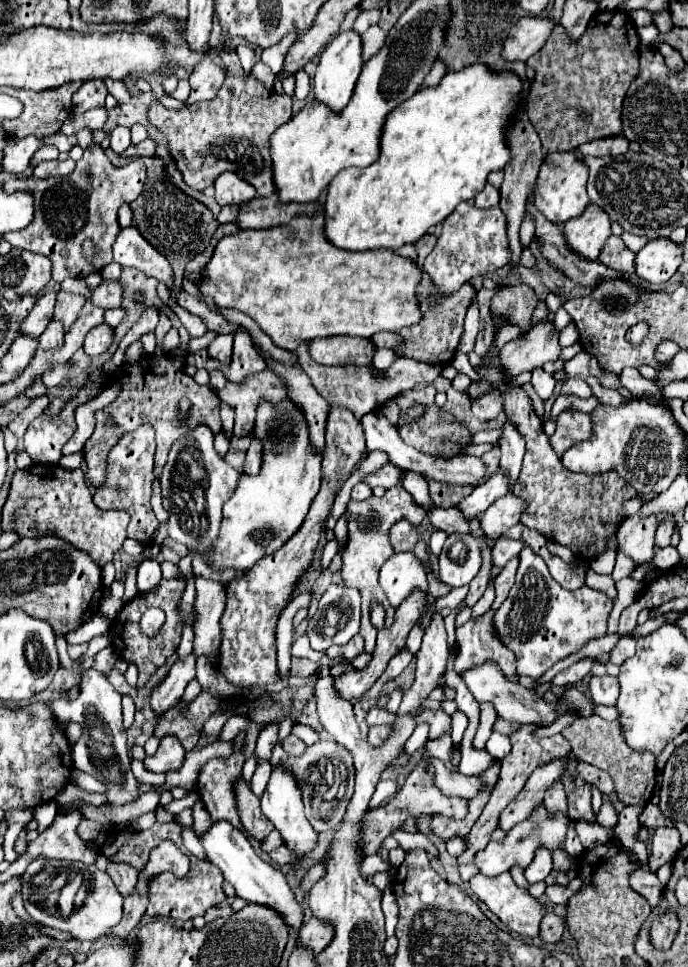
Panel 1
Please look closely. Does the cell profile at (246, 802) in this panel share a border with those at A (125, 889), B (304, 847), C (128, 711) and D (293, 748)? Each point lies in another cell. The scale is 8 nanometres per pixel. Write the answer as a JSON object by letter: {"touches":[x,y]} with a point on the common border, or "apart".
{"A":"apart","B":{"touches":[265,815]},"C":"apart","D":"apart"}

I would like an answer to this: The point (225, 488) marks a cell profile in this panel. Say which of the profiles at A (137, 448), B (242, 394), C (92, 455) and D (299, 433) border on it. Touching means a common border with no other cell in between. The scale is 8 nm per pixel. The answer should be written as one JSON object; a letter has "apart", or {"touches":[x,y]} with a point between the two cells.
{"A":{"touches":[154,533]},"B":"apart","C":{"touches":[176,440]},"D":{"touches":[221,520]}}

